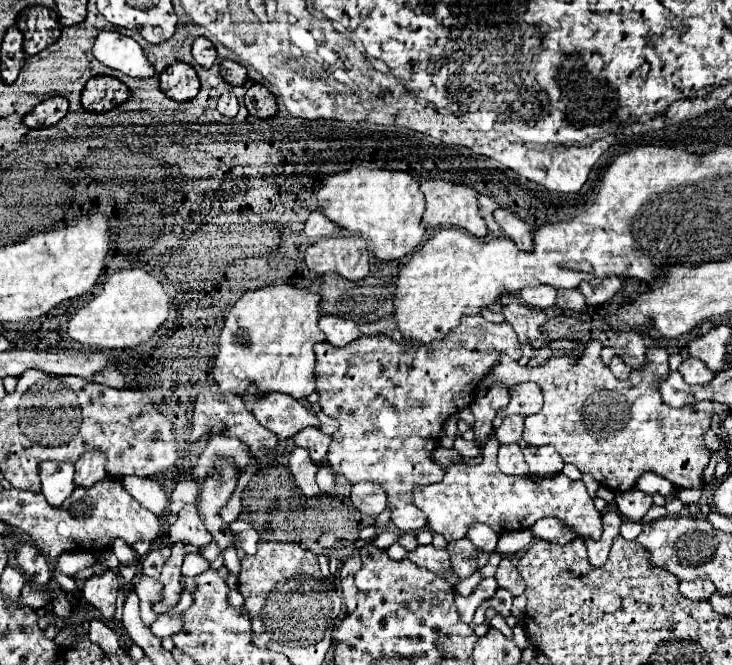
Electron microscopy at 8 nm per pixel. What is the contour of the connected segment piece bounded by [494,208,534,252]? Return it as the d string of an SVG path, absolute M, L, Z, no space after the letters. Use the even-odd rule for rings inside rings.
M498 208L494 216L496 216L496 222L502 226L502 230L506 232L506 236L508 236L512 242L516 242L516 246L518 246L520 250L530 252L530 250L534 248L534 240L532 240L534 228L532 228L532 226L528 226L524 220L516 218L514 214L510 214L510 212L502 210L502 208Z

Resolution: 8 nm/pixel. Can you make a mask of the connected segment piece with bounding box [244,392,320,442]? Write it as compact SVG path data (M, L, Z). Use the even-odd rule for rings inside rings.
M248 392L244 400L250 404L252 414L258 418L258 422L276 434L280 442L292 438L300 428L320 428L320 420L298 400L286 396L286 394L266 394L266 396L254 396L254 392Z

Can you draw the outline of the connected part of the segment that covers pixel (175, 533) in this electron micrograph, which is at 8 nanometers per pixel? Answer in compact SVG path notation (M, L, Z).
M188 504L180 514L178 520L170 526L168 530L168 542L176 544L176 542L184 542L184 544L192 544L196 548L204 548L206 544L212 542L210 532L204 528L198 510L194 504Z

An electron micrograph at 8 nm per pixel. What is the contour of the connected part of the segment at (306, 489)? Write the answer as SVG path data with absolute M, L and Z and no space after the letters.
M294 448L288 456L288 462L290 462L290 472L292 476L296 478L300 490L306 494L306 496L316 496L318 494L318 486L316 486L316 472L318 472L318 466L312 462L312 458L308 456L308 450L304 448Z

